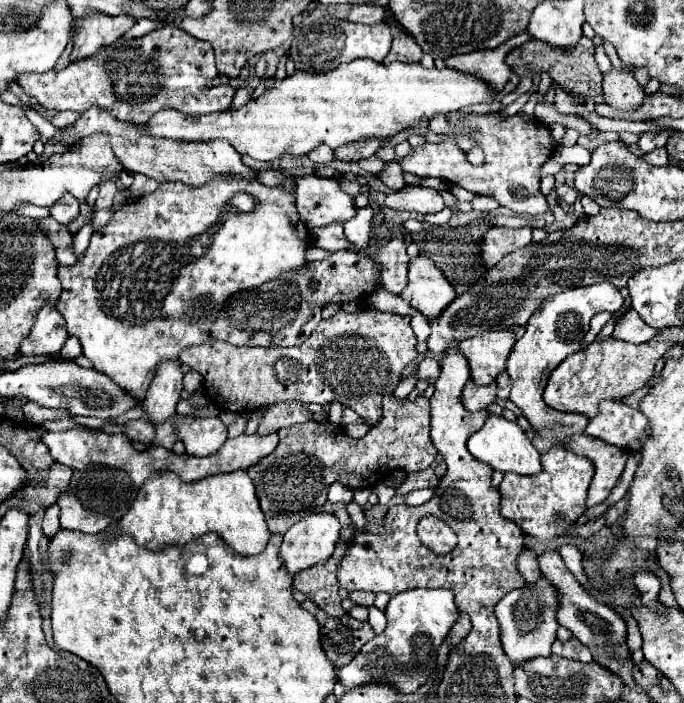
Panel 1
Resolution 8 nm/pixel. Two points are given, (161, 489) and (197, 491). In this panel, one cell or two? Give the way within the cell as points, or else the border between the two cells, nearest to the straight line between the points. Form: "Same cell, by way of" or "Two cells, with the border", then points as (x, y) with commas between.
Same cell, by way of (193, 495)

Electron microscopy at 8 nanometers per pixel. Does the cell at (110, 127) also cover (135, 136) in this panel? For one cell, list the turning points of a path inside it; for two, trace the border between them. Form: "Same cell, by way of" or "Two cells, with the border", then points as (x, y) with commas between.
Same cell, by way of (122, 131)

